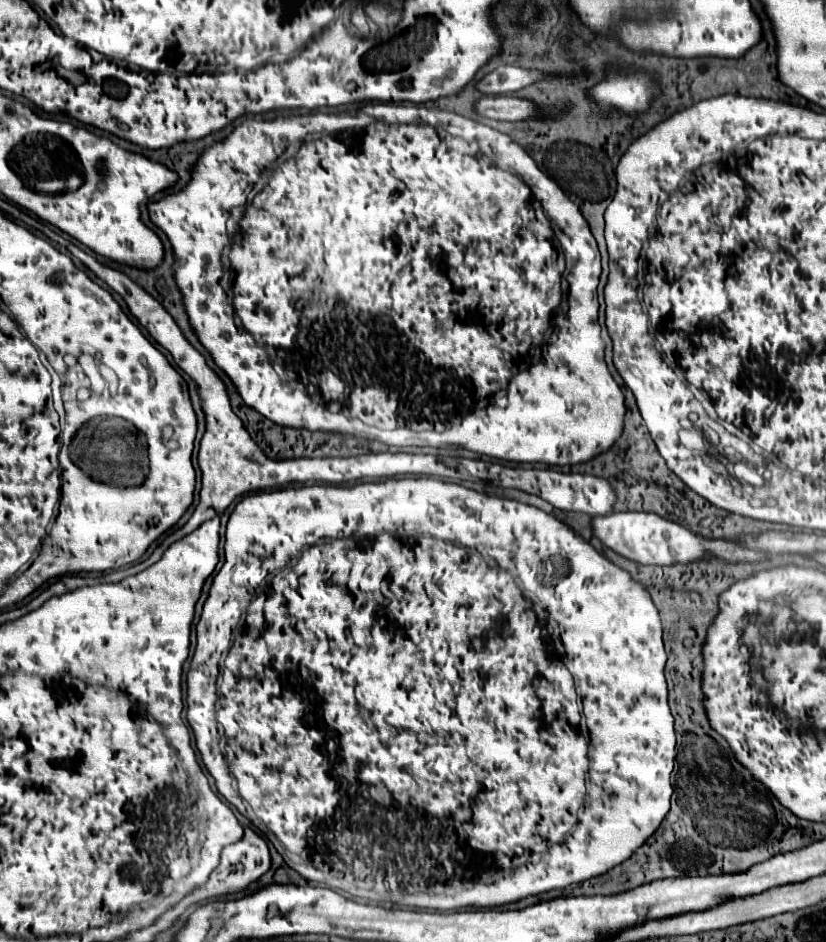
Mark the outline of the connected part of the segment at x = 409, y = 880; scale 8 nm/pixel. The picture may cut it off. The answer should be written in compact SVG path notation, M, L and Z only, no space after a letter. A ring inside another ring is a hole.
M395 475L378 481L341 485L292 484L239 496L244 497L227 523L225 565L211 583L209 597L197 623L197 649L187 671L187 721L195 733L203 763L215 779L219 795L265 833L263 835L275 845L291 869L309 881L375 903L391 901L397 905L439 911L455 911L471 905L497 907L603 875L629 859L657 831L669 811L673 795L671 773L675 765L675 731L663 677L667 655L661 641L663 629L659 611L647 587L633 579L629 571L599 553L569 525L537 507L513 499L491 497L433 477ZM445 543L469 547L471 553L459 553L457 549L453 557ZM513 577L521 587L519 583L515 585ZM525 593L535 595L545 607ZM551 619L559 623L561 635L551 625ZM449 637L463 637L467 643L437 643L437 639ZM561 639L561 651L551 649L551 645L547 649L547 643L561 643ZM228 650L215 707L216 719L213 719L219 657ZM578 695L583 701L585 723L589 723L589 741L579 725ZM217 721L225 733L223 755L219 749ZM233 781L237 792L229 788Z

